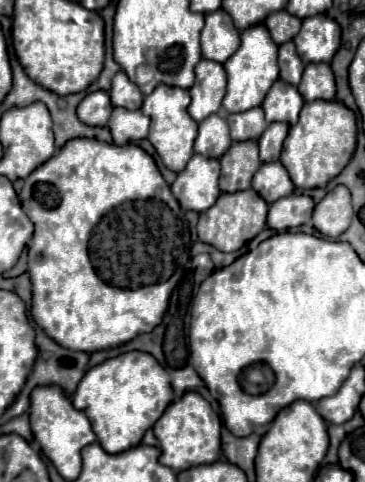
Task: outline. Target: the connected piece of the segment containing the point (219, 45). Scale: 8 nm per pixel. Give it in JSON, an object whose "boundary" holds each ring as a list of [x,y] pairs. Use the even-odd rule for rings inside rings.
{"boundary":[[[222,8],[206,14],[206,26],[200,36],[202,56],[216,62],[226,62],[240,46],[240,30],[234,26],[230,14]]]}

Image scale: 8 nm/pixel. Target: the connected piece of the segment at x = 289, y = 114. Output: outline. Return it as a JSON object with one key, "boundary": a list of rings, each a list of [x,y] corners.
{"boundary":[[[278,78],[272,84],[270,92],[262,102],[268,122],[286,122],[286,124],[298,122],[298,114],[302,106],[304,106],[304,98],[298,94],[298,88],[290,86],[288,82],[282,82],[282,78]]]}

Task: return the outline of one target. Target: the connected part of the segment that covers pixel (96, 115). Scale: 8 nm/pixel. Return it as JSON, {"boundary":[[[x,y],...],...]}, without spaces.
{"boundary":[[[104,90],[90,92],[84,96],[84,100],[78,104],[78,118],[88,126],[106,126],[112,112],[110,96]]]}

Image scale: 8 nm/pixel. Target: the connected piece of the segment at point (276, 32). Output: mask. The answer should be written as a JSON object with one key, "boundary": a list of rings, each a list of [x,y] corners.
{"boundary":[[[278,10],[278,12],[268,14],[268,18],[264,20],[264,24],[270,30],[272,40],[276,44],[284,44],[284,42],[292,40],[298,34],[298,30],[302,26],[302,20],[300,18],[294,18],[286,10]]]}

